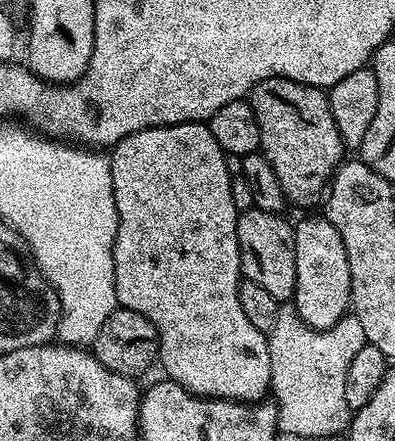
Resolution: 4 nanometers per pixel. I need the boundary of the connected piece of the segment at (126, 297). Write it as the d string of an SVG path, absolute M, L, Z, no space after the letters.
M174 123L168 127L150 127L144 131L125 137L120 143L110 148L111 176L113 177L113 197L117 205L117 237L113 249L113 273L115 274L115 301L119 307L129 309L133 313L141 313L157 329L159 338L158 362L163 363L166 378L172 379L185 390L194 395L202 395L209 399L233 399L236 403L260 402L271 390L271 362L269 361L269 345L267 335L257 325L245 317L239 300L239 284L241 282L241 253L237 245L237 221L240 211L233 205L231 180L233 171L227 168L228 156L217 145L210 126L201 123Z

